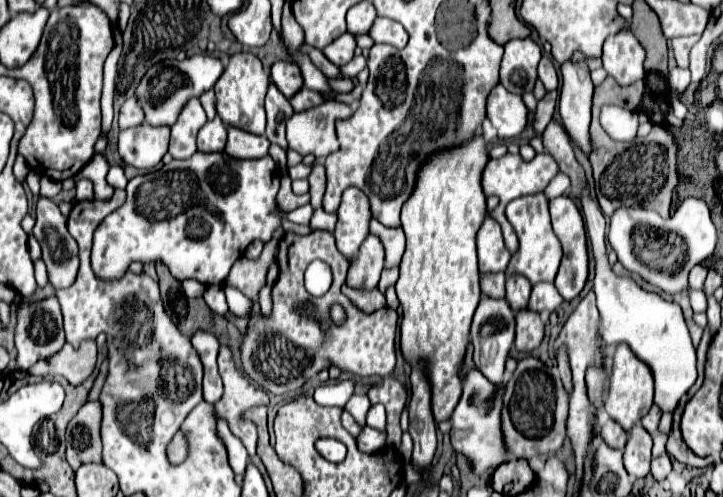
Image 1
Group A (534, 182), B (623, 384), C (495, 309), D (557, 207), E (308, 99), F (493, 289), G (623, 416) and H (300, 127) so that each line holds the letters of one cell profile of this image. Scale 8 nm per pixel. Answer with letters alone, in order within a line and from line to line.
A
B G
C
D
E
F
H

